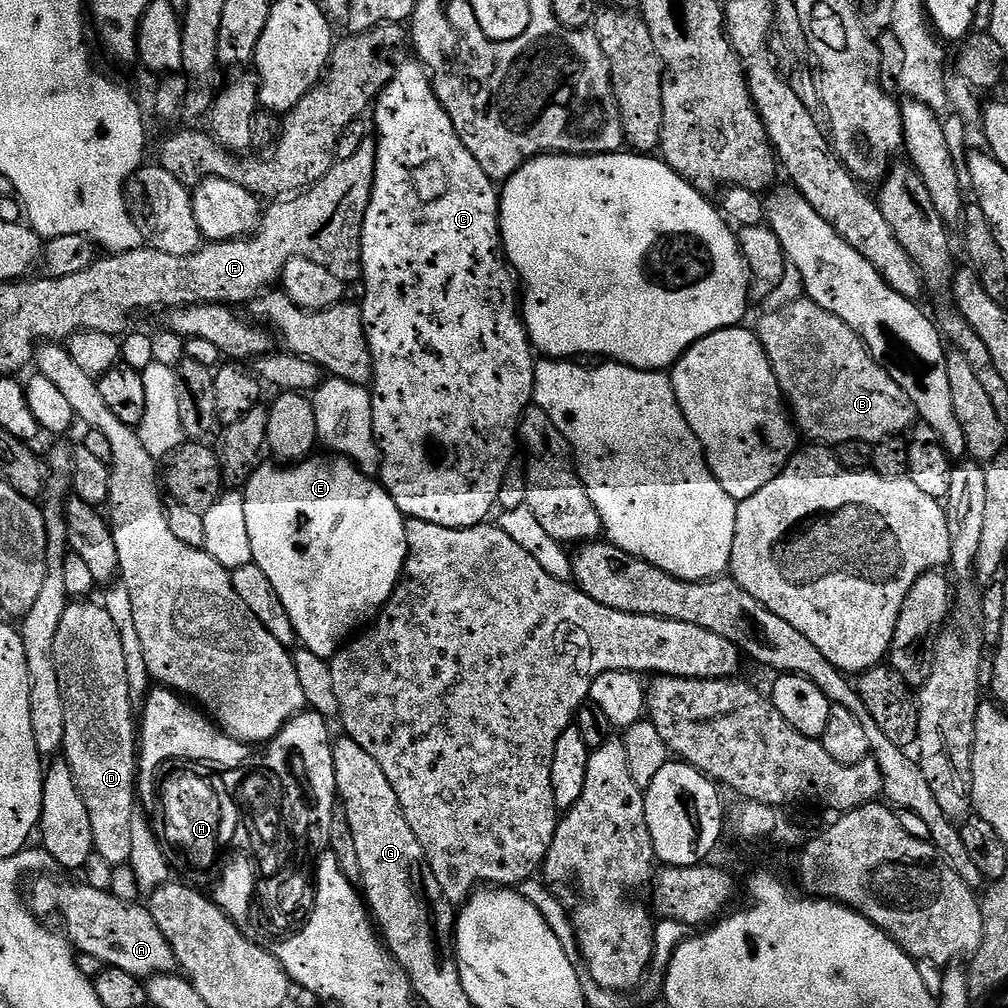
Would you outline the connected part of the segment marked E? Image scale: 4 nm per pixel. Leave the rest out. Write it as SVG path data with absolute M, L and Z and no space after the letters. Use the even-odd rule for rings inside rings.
M309 458L291 466L261 463L260 467L252 473L247 484L243 485L242 495L246 510L246 534L250 534L252 563L260 567L262 574L266 574L266 578L270 578L274 590L278 590L278 598L282 598L282 606L286 606L286 614L290 614L290 622L294 622L296 638L302 648L316 654L320 659L331 661L332 657L348 643L353 633L371 625L372 621L380 615L380 611L388 605L388 599L396 593L396 585L400 583L404 574L404 563L408 561L408 539L406 538L406 517L400 513L394 498L384 489L383 484L377 482L373 477L365 476L351 460L343 458L316 459Z

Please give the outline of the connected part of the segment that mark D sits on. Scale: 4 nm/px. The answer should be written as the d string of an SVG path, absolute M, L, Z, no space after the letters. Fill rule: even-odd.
M90 602L69 603L67 610L62 614L62 622L58 622L58 634L54 636L54 662L58 670L58 686L62 686L62 702L66 706L66 738L62 749L62 756L73 772L74 782L77 784L78 794L89 811L90 825L93 830L93 846L95 855L101 856L109 866L127 865L130 858L130 828L131 815L138 806L138 720L132 711L134 705L130 698L130 682L126 682L126 658L122 654L122 638L118 634L118 626L110 618L108 611L99 603Z

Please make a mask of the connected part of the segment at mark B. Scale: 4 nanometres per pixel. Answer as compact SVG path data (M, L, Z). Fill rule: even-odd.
M807 298L790 302L782 306L782 310L765 311L763 315L758 335L766 350L766 358L770 358L774 378L778 378L778 386L784 391L795 427L812 439L809 441L835 446L861 440L873 445L887 436L907 433L917 423L916 408L906 390L902 390L902 386L898 386L898 382L894 382L894 378L890 378L890 374L878 366L875 358L868 353L864 339L854 334L854 330L850 330L842 318L830 314L830 310L822 310L822 306Z

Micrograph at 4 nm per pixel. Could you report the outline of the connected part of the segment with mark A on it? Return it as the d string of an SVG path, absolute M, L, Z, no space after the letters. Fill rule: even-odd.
M37 875L29 888L27 885L26 903L37 918L48 918L44 916L57 912L64 923L68 942L77 953L98 958L107 967L126 970L126 974L141 978L166 976L177 971L174 950L143 903L120 901L110 891L91 888L88 884L59 884L44 875Z

